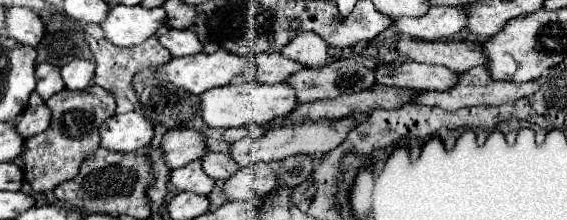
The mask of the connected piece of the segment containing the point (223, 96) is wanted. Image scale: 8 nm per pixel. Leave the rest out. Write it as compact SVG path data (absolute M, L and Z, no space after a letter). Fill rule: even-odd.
M237 81L229 83L225 87L209 89L201 95L201 117L207 127L241 127L249 123L265 125L273 119L287 117L295 107L299 105L295 89L289 83L275 83L275 85L263 85L259 81Z

